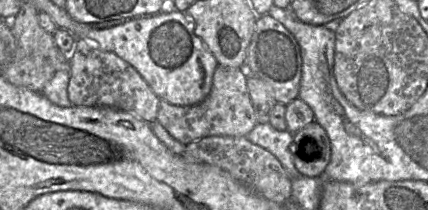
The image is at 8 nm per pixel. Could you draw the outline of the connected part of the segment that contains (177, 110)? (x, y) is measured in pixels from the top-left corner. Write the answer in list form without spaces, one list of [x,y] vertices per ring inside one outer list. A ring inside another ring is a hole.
[[[218,65],[209,95],[192,106],[178,106],[160,100],[157,121],[178,142],[188,145],[211,136],[247,136],[257,119],[247,88],[247,74],[243,68]]]

